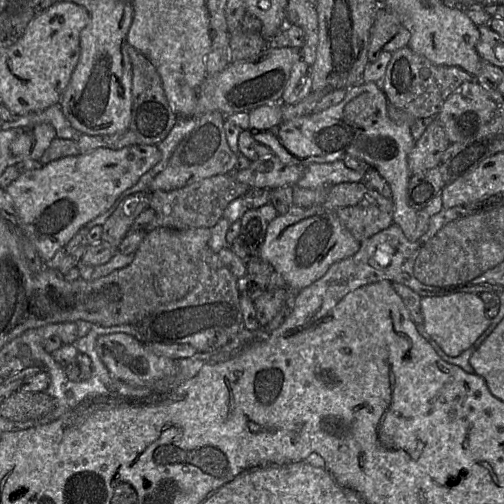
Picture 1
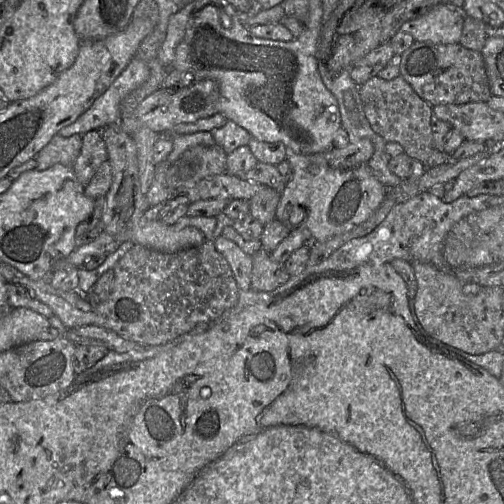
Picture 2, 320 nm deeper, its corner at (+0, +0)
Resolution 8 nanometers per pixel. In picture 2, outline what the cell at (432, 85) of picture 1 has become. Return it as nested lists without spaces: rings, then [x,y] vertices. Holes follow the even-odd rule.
[[[415,41],[396,59],[399,75],[431,106],[487,102],[492,96],[480,52],[456,44]]]

